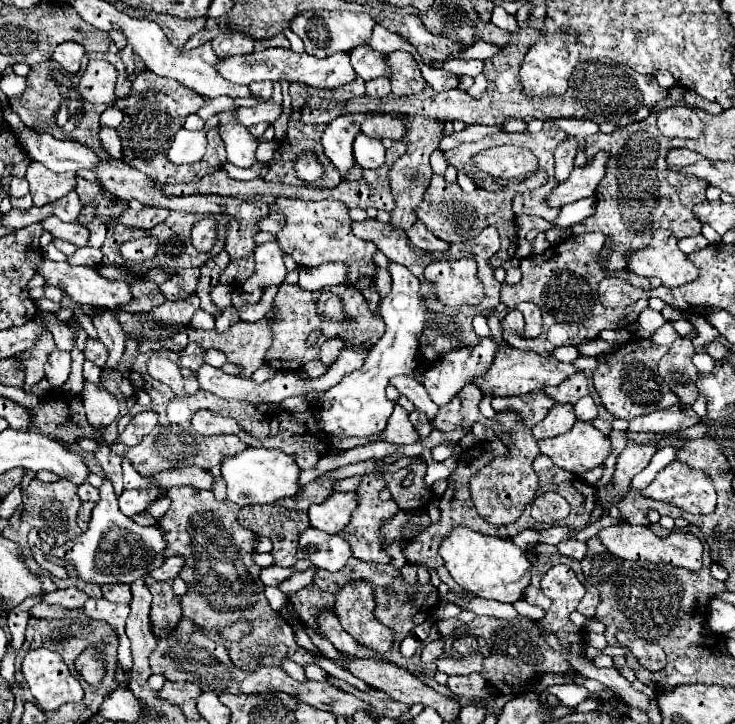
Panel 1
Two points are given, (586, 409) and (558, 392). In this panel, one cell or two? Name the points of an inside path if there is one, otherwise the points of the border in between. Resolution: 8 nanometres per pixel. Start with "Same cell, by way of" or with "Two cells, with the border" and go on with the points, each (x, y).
Two cells, with the border (573, 406), (575, 406), (575, 403), (578, 403), (583, 397), (589, 396)

